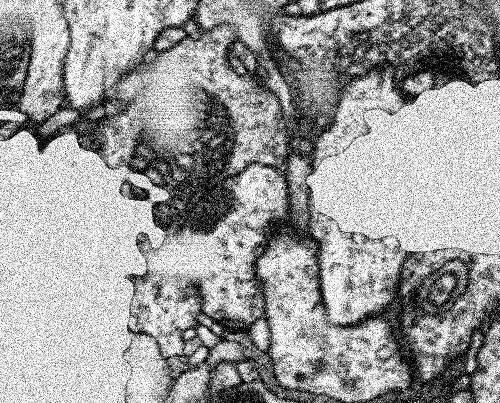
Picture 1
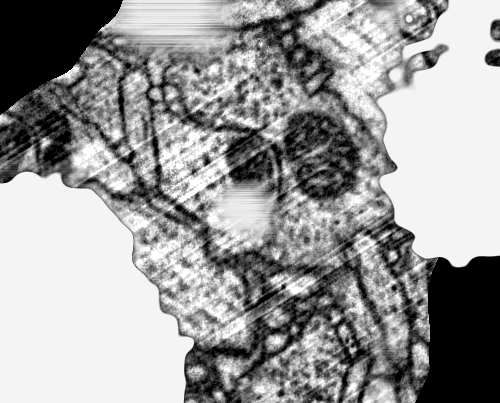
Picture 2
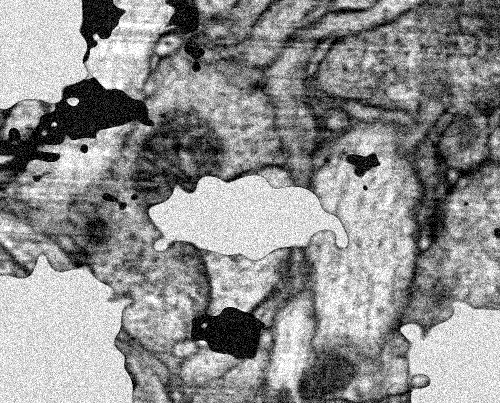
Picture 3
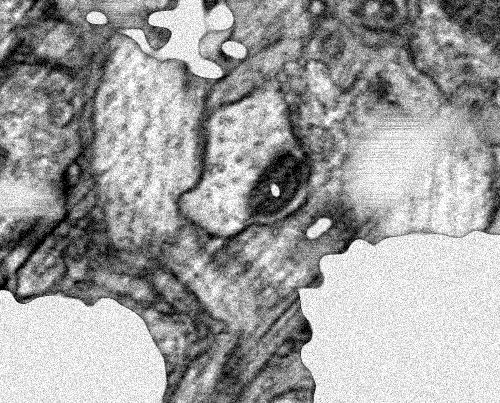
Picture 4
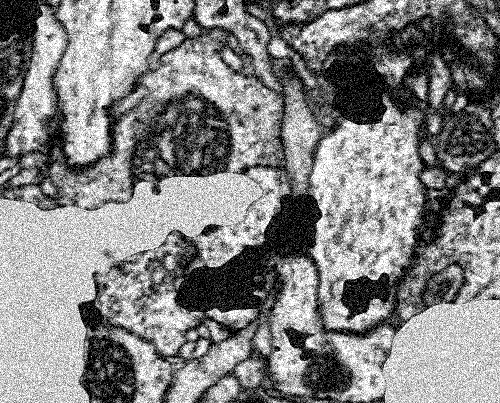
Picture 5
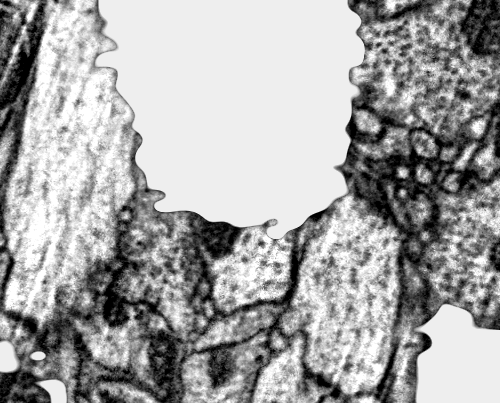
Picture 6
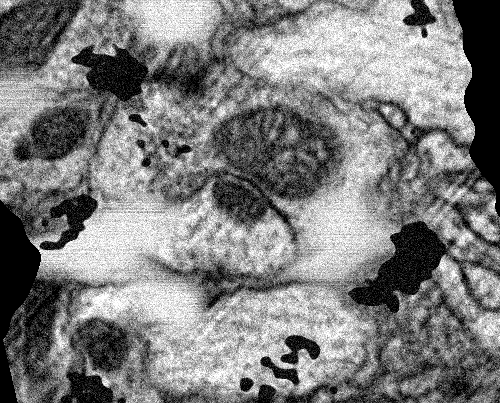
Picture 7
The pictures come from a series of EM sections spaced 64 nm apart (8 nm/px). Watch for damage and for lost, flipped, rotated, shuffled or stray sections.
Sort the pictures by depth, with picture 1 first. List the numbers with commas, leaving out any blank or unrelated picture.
1, 5, 7, 3, 2, 4, 6

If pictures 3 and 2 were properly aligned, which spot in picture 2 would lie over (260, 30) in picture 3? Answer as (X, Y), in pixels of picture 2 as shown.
(394, 295)

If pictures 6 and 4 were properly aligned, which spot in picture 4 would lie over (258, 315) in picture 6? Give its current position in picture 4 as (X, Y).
(237, 88)

